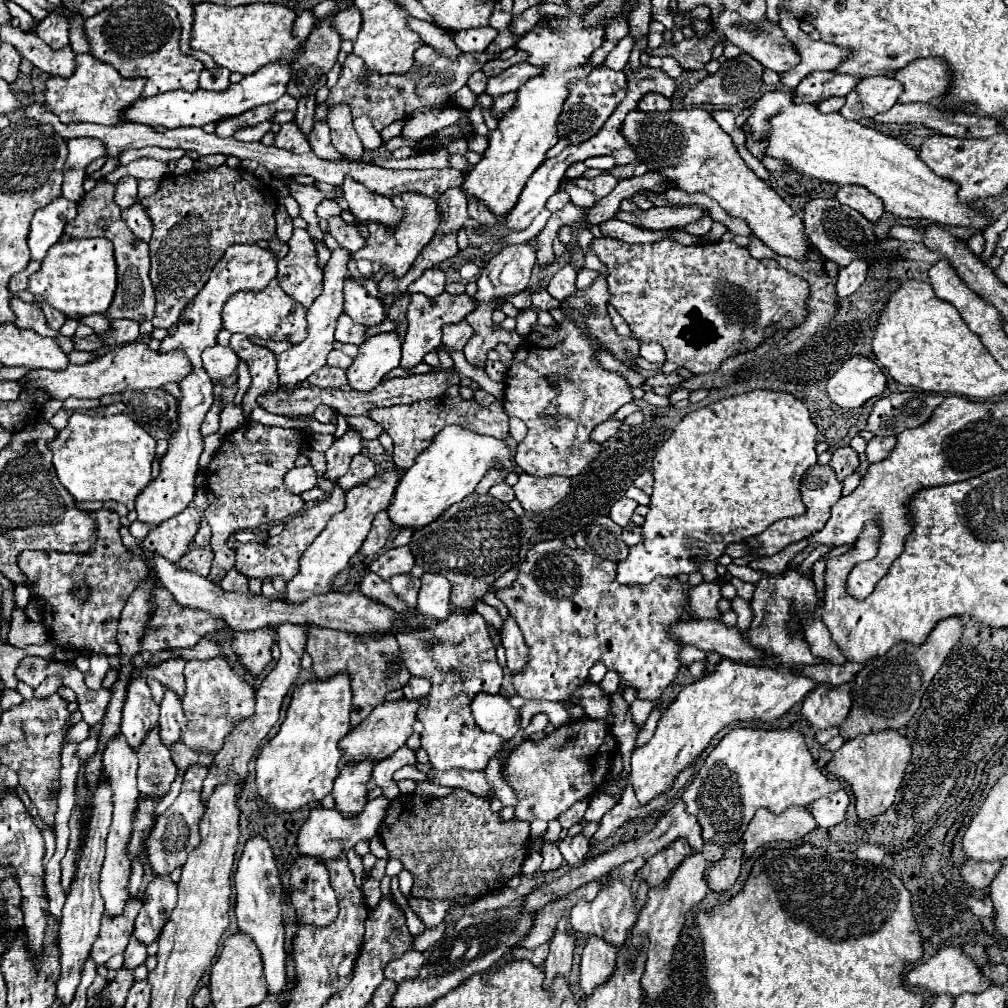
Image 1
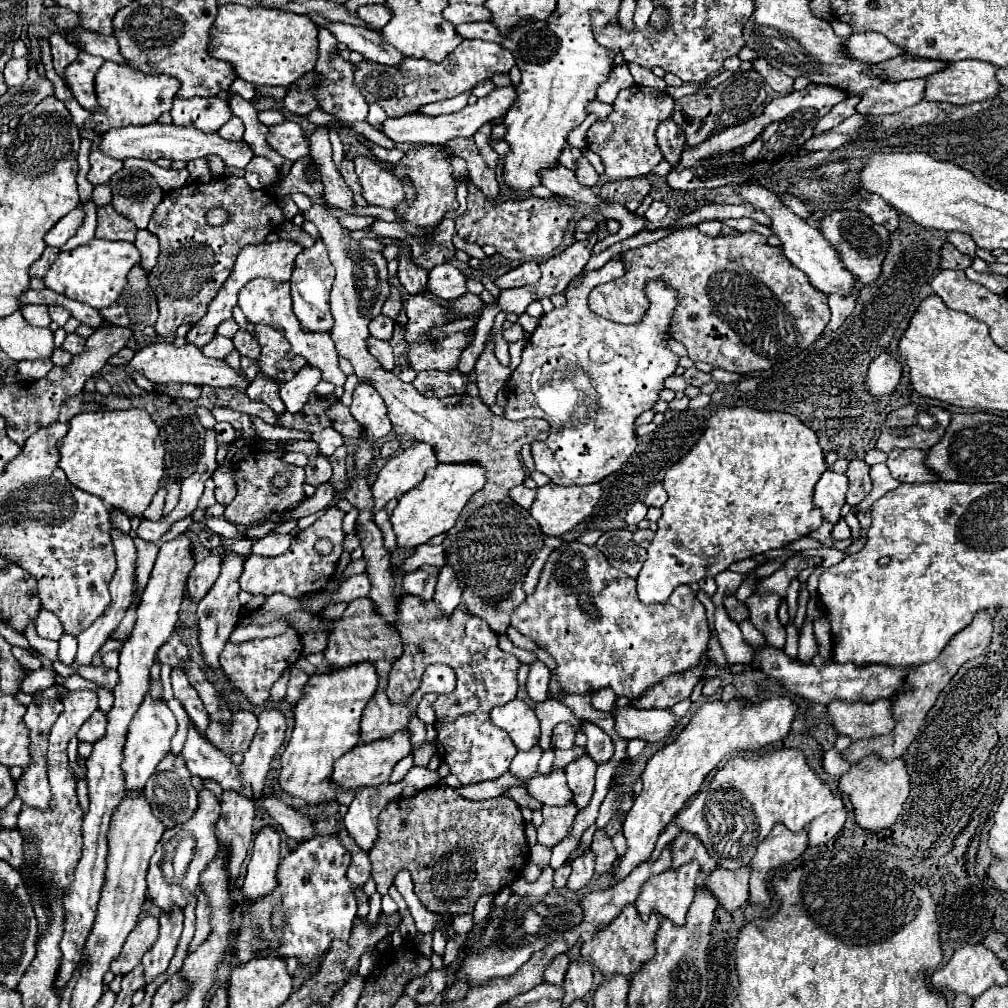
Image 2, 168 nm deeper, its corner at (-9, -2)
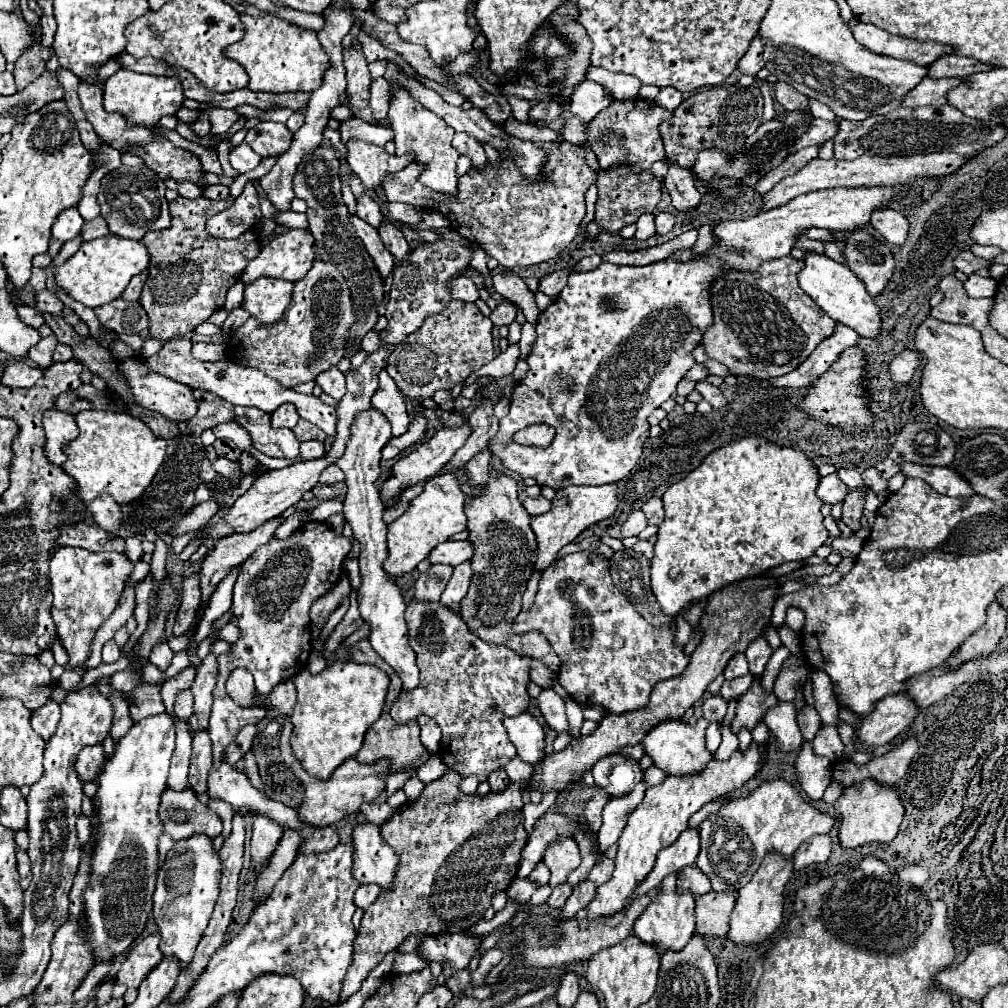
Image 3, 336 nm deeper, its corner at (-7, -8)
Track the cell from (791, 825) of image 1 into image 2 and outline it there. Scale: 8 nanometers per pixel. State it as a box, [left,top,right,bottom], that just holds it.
[748,824,808,908]

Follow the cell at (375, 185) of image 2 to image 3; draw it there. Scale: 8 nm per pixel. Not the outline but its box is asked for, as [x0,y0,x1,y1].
[346,142,414,192]

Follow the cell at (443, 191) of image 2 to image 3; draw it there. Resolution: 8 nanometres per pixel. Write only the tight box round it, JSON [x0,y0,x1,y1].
[388,86,458,196]

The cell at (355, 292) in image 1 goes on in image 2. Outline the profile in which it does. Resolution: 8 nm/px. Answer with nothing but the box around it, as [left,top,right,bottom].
[370,316,394,340]

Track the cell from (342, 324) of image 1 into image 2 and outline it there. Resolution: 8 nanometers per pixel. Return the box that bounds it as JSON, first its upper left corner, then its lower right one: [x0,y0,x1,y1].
[368,338,396,372]

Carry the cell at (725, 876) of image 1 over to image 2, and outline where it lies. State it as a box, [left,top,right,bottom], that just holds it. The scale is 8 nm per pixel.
[706,866,750,912]

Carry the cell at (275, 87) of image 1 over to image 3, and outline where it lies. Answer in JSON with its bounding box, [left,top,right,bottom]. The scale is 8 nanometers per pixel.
[188,110,212,136]

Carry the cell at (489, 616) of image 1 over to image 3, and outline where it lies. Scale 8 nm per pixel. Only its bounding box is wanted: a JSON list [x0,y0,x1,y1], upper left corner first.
[530,660,552,686]

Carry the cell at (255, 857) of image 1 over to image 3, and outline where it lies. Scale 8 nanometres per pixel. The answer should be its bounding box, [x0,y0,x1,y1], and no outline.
[250,816,284,864]

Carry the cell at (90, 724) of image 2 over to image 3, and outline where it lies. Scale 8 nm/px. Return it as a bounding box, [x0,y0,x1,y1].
[74,744,104,780]

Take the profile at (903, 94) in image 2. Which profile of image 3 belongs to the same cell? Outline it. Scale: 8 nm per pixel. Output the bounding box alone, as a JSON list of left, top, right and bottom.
[900,78,962,108]

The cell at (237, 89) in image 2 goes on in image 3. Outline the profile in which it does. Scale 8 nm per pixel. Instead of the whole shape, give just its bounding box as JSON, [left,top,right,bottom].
[177,181,202,199]

